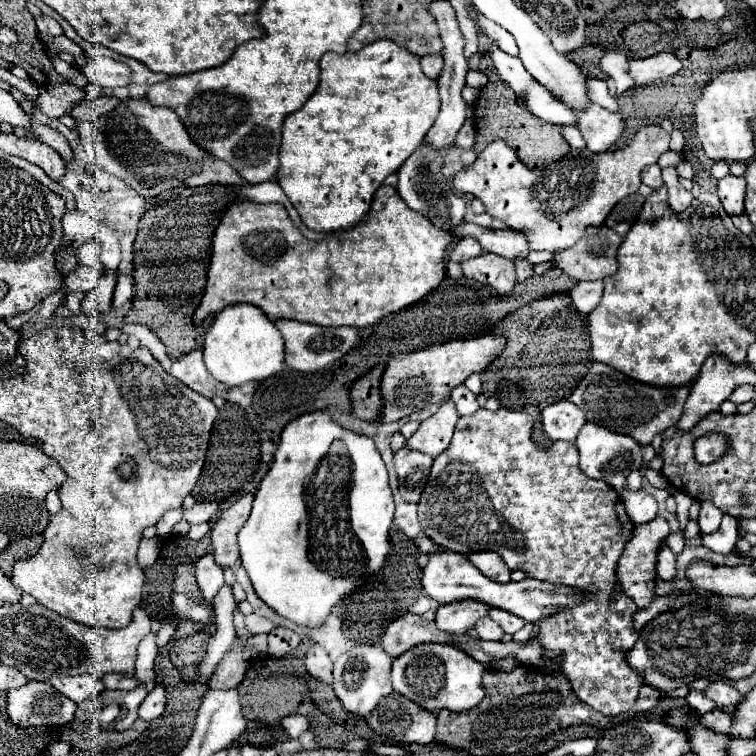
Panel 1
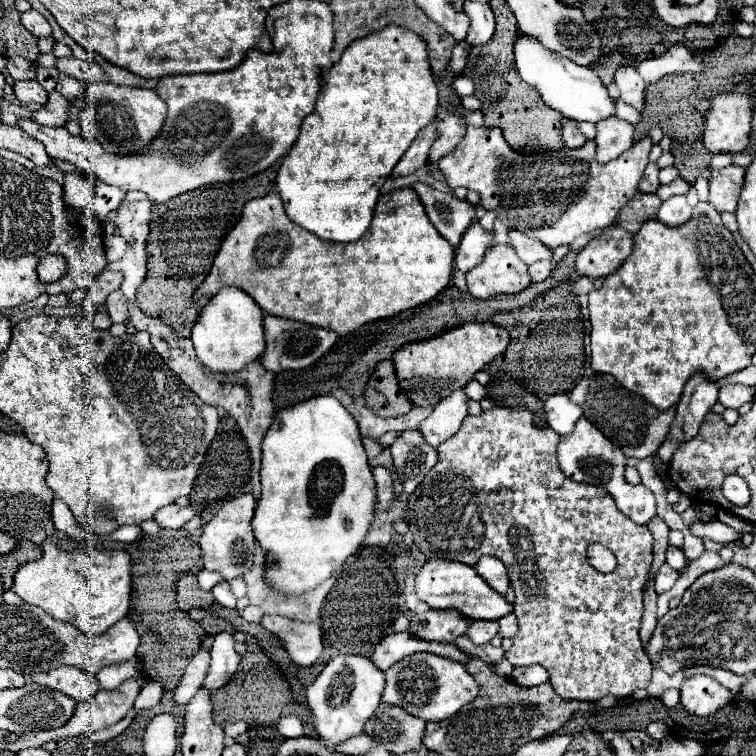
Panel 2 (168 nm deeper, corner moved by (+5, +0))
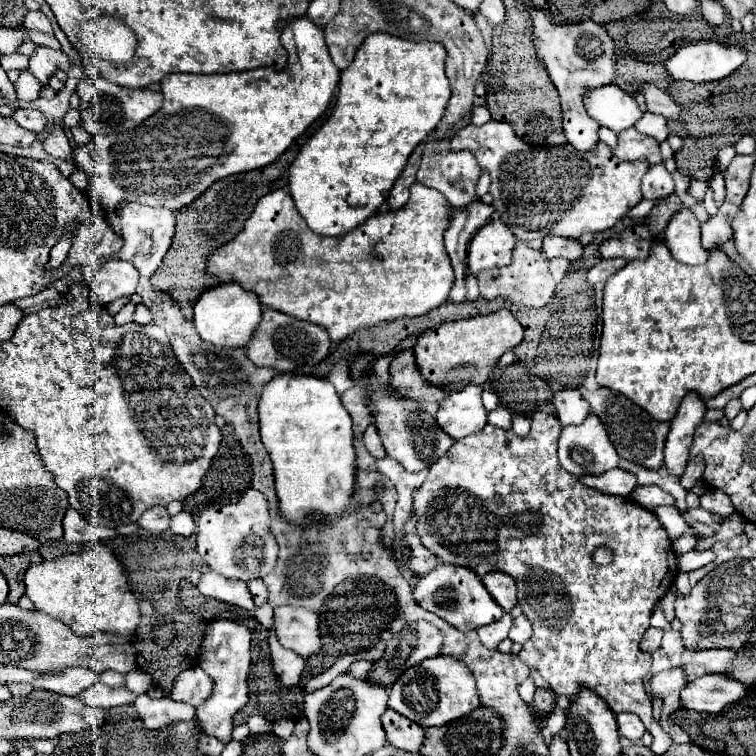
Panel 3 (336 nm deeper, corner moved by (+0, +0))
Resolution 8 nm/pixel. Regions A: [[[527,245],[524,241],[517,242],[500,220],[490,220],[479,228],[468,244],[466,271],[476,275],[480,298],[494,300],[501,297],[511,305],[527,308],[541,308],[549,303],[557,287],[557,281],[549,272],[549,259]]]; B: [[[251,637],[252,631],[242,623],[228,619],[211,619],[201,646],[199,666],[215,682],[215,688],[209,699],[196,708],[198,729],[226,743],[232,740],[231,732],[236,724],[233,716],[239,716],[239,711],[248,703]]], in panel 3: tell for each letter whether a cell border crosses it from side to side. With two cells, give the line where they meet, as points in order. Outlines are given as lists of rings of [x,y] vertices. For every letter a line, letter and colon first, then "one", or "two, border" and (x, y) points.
A: two, border (517, 242), (512, 249), (510, 261), (506, 265), (483, 270), (476, 275)
B: one

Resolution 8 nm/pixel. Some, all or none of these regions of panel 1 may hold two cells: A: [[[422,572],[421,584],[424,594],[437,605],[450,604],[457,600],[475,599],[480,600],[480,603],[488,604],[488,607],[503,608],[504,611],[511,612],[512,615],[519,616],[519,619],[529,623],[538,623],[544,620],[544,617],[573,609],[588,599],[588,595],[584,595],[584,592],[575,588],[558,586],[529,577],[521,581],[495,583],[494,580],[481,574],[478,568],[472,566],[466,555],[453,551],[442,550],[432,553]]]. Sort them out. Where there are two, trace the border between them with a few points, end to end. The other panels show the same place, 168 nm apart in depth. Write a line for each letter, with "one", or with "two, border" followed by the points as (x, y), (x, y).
A: one

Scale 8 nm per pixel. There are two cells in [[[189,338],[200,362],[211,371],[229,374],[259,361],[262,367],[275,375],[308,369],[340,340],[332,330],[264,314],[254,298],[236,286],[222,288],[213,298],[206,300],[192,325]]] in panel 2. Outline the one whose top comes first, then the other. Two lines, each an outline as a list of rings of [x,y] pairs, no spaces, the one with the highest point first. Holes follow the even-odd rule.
[[[236,286],[222,288],[213,298],[206,300],[189,336],[203,366],[229,374],[259,361],[266,347],[263,315],[254,298]]]
[[[272,314],[263,315],[263,327],[266,347],[259,362],[262,367],[275,375],[286,371],[308,369],[328,351],[331,351],[340,340],[338,334],[332,330],[325,330],[325,328],[305,324],[305,322],[287,320],[279,316],[272,316]]]

